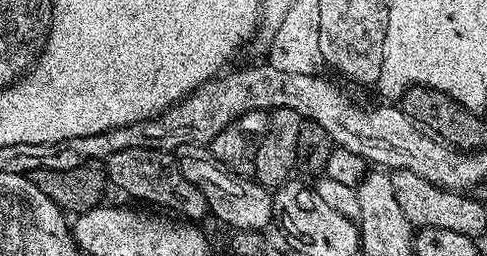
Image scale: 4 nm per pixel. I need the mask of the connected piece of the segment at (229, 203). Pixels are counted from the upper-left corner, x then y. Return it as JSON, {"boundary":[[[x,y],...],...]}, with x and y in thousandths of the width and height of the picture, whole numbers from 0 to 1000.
{"boundary":[[[417,570],[368,578],[366,648],[370,668],[402,730],[411,734],[427,789],[433,852],[462,871],[468,887],[485,887],[487,906],[522,902],[540,906],[548,871],[561,867],[559,848],[559,746],[526,711],[524,695],[485,684],[454,652]]]}

